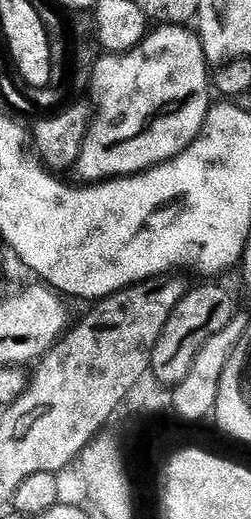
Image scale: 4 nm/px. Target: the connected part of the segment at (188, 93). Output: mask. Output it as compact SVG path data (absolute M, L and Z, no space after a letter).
M160 24L149 29L134 49L125 54L105 53L101 57L90 87L90 102L94 107L92 122L88 125L86 140L74 167L74 174L81 178L81 183L99 184L143 174L153 166L163 166L170 159L177 158L194 139L200 137L210 105L210 67L199 33L188 29L192 28Z

